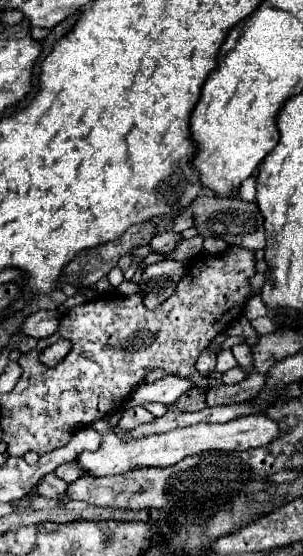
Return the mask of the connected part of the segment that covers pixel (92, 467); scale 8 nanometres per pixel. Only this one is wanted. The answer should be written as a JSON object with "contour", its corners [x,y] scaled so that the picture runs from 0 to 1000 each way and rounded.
{"contour":[[[835,745],[835,748],[809,748],[809,752],[782,752],[782,755],[756,755],[743,763],[637,763],[617,770],[578,770],[558,773],[545,781],[512,781],[512,784],[485,784],[485,788],[459,788],[459,791],[432,791],[419,799],[406,799],[373,777],[366,777],[366,763],[353,763],[347,755],[307,759],[307,770],[320,777],[340,781],[340,799],[320,813],[274,813],[254,831],[307,856],[366,856],[366,853],[413,853],[439,842],[479,842],[479,838],[518,838],[518,842],[551,842],[584,835],[591,827],[604,827],[611,820],[644,820],[663,813],[690,813],[690,809],[743,809],[743,813],[769,813],[769,809],[822,809],[822,806],[848,806],[848,802],[875,802],[888,799],[901,788],[921,784],[921,763],[901,759],[901,752],[888,752],[881,745]]]}

